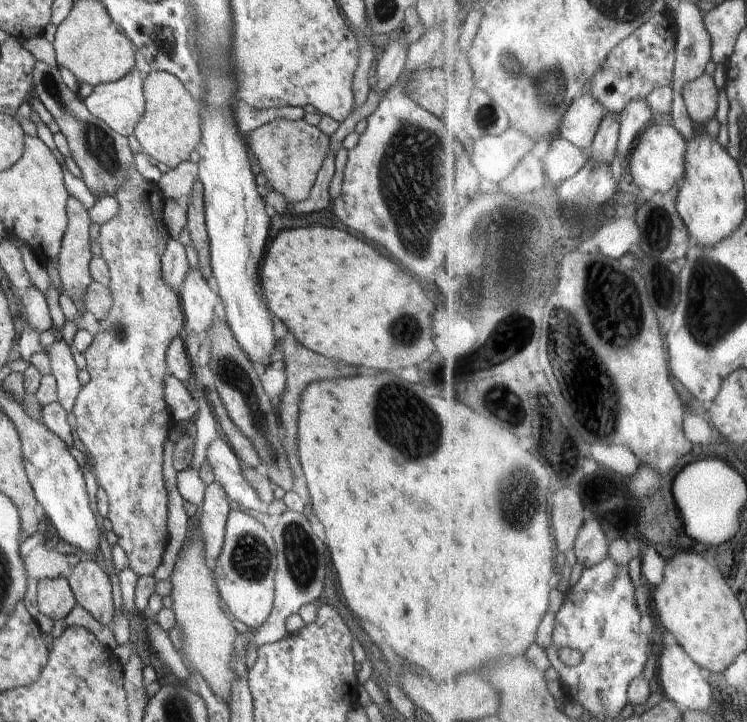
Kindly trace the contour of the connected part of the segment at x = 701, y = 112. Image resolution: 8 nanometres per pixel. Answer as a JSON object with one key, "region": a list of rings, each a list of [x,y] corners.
{"region":[[[706,73],[702,78],[688,84],[683,92],[690,116],[699,129],[703,129],[712,118],[717,118],[720,108],[720,88],[714,76]]]}

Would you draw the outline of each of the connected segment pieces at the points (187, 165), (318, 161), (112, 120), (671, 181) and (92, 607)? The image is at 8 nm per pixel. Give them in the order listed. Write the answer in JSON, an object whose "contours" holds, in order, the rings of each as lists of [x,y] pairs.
{"contours":[[[[190,161],[182,162],[177,168],[163,173],[157,186],[166,199],[190,197],[194,182],[198,178],[197,171],[197,164]]],[[[279,119],[256,128],[246,136],[249,154],[251,152],[260,162],[268,185],[290,204],[309,198],[330,148],[329,138],[318,127],[311,126],[303,119],[296,121]]],[[[134,68],[121,80],[94,87],[94,92],[83,99],[83,104],[95,118],[128,137],[134,133],[145,112],[143,80]]],[[[668,116],[660,117],[656,119],[656,124],[652,122],[645,130],[636,150],[632,152],[631,164],[629,164],[630,174],[641,188],[650,188],[655,193],[666,194],[681,184],[685,178],[688,151],[689,141],[682,131],[670,122]]],[[[83,558],[73,566],[67,578],[76,602],[102,626],[113,627],[114,605],[108,575],[91,558]]]]}

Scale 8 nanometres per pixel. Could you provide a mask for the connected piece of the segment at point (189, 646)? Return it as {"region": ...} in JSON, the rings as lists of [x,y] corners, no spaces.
{"region":[[[200,524],[190,530],[190,540],[184,544],[179,552],[172,574],[169,576],[172,582],[170,598],[172,598],[172,612],[175,614],[176,626],[180,628],[182,636],[183,656],[186,656],[188,664],[202,676],[210,690],[228,706],[230,702],[230,688],[236,678],[232,670],[232,654],[234,654],[234,640],[236,640],[236,628],[232,626],[230,618],[220,608],[220,593],[214,580],[214,570],[206,556],[204,556],[204,542]]]}

